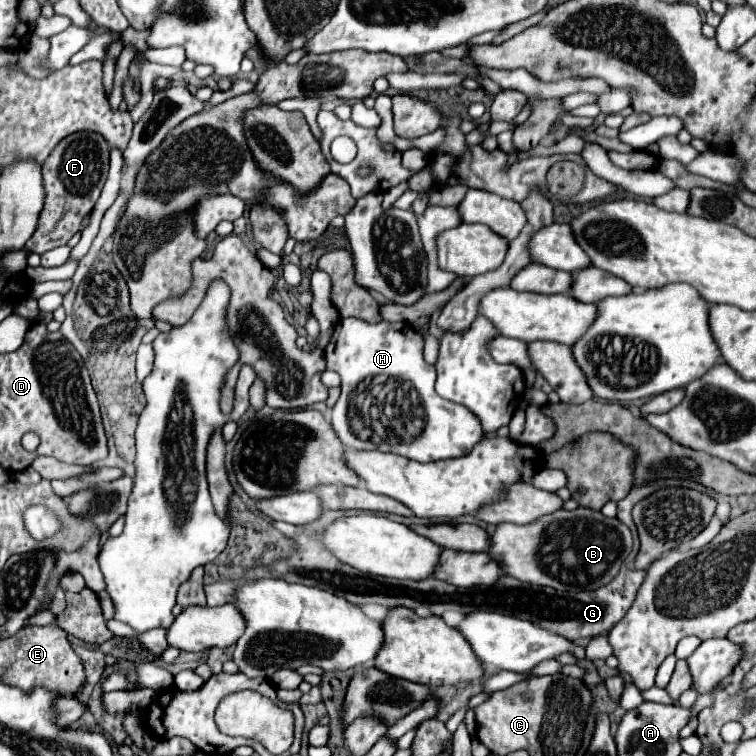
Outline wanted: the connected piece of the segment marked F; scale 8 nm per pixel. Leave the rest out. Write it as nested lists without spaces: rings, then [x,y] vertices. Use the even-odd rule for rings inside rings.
[[[74,134],[64,138],[42,166],[46,200],[38,218],[36,232],[26,242],[26,250],[44,254],[56,246],[64,246],[76,232],[80,232],[82,218],[94,208],[108,176],[110,146],[100,134]]]

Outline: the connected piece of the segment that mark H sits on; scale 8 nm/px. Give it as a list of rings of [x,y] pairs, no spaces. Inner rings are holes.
[[[342,318],[336,324],[334,336],[324,350],[326,370],[334,370],[342,378],[342,394],[332,408],[332,426],[346,448],[392,452],[418,462],[434,462],[446,458],[460,458],[468,454],[482,438],[484,430],[480,418],[454,404],[434,390],[436,370],[422,358],[422,336],[412,330],[408,322],[380,322],[368,324],[360,318]]]

